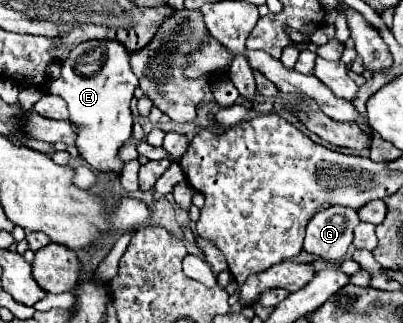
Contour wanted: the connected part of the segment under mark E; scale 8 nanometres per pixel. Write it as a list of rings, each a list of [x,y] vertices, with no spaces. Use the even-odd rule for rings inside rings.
[[[110,40],[82,42],[62,62],[60,78],[50,82],[48,92],[58,94],[68,102],[70,122],[78,128],[76,148],[92,168],[122,172],[124,162],[118,158],[118,148],[132,136],[130,100],[136,88],[138,78],[130,66],[130,52],[122,42]]]

